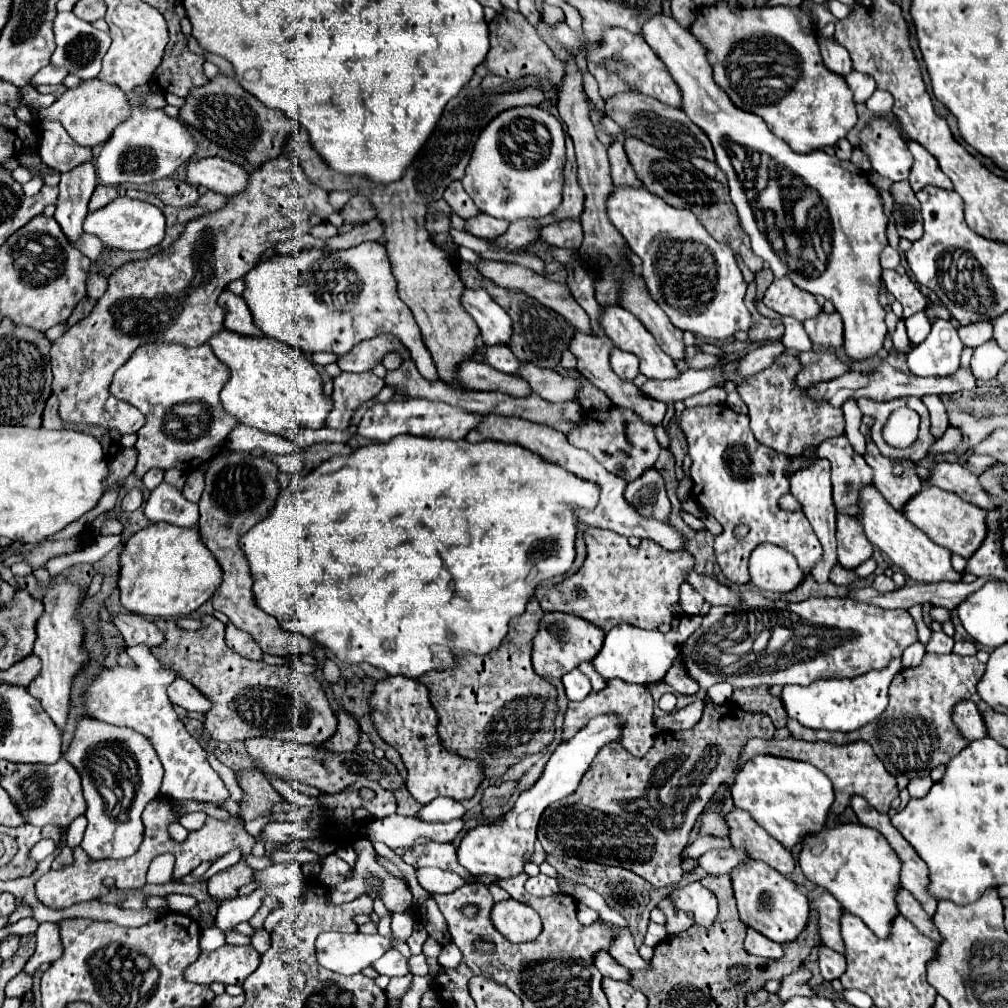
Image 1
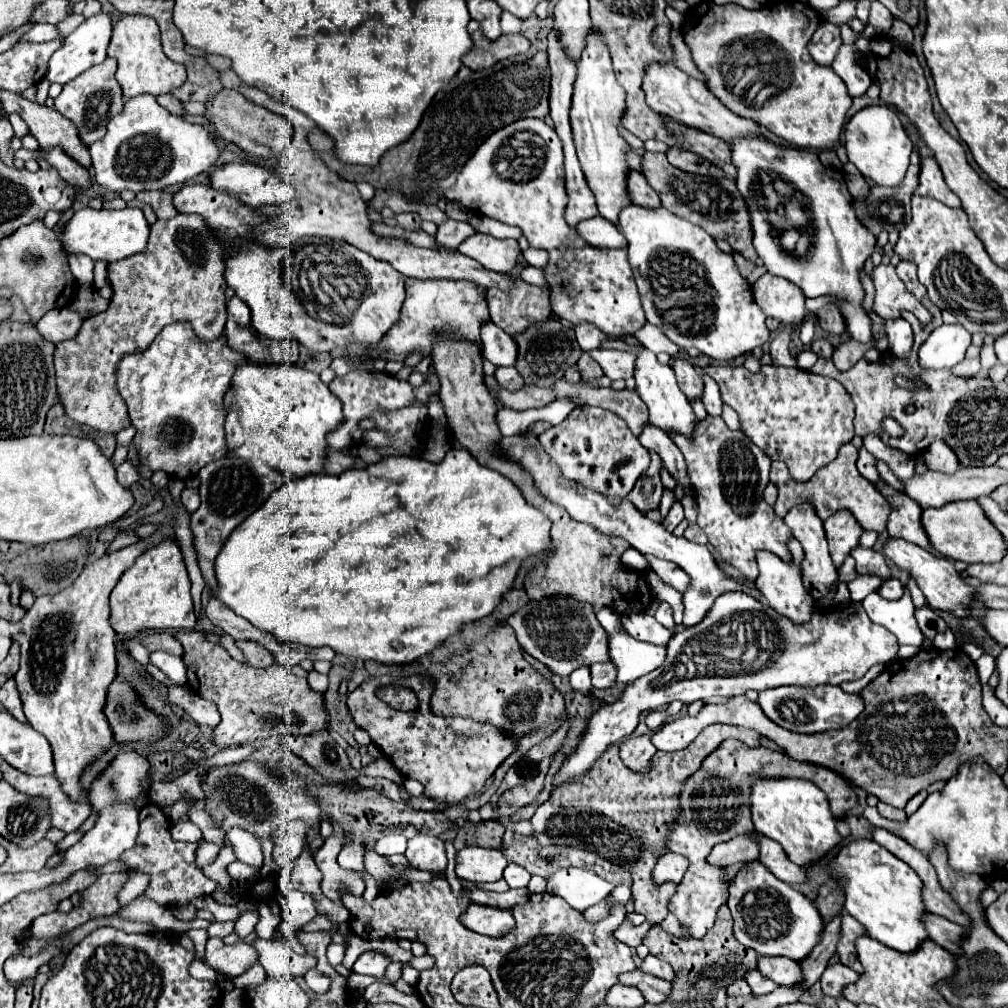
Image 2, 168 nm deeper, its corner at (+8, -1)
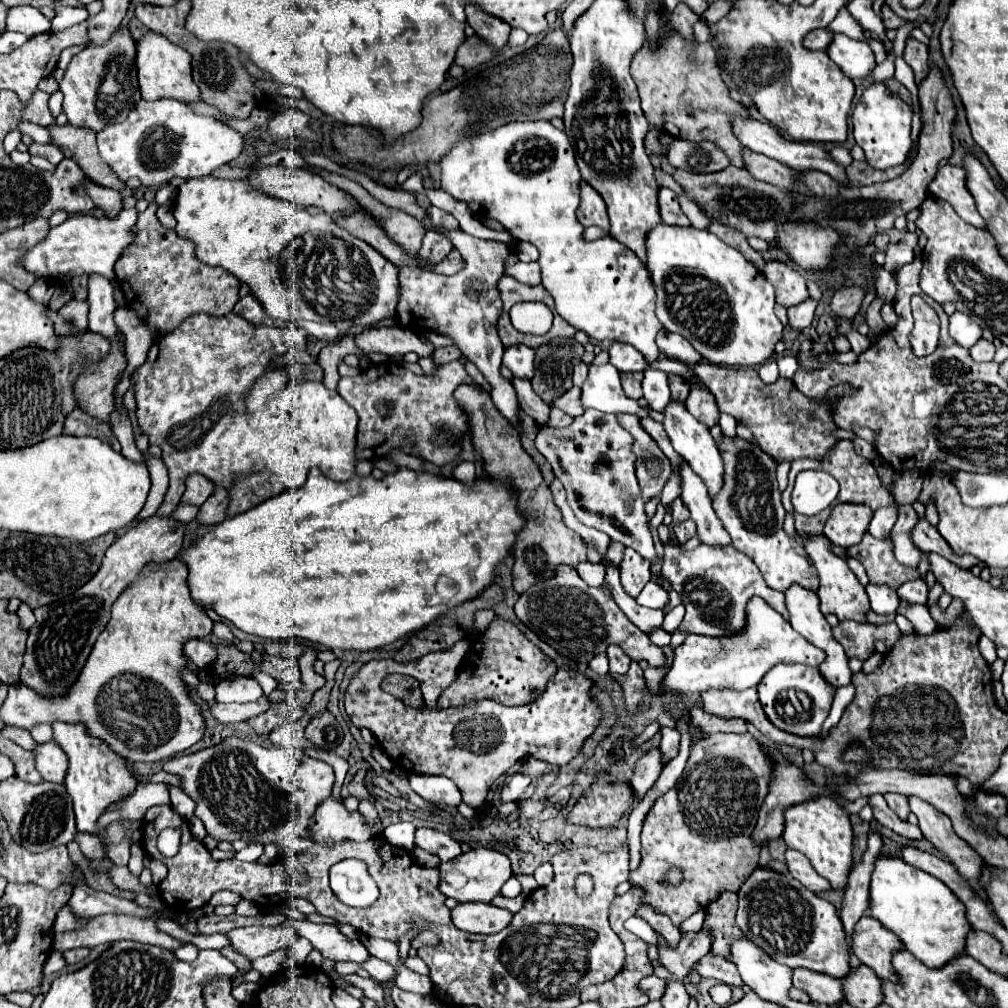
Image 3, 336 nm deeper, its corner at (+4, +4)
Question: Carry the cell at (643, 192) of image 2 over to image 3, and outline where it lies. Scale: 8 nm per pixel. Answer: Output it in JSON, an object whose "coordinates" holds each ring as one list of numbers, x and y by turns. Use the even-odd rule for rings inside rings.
{"coordinates":[[661,186,659,194,657,194,657,200,659,200,659,214,661,214,663,222,679,224,679,226,689,226,689,220,683,214,683,210,681,210,681,206,677,202,677,194,673,190]]}

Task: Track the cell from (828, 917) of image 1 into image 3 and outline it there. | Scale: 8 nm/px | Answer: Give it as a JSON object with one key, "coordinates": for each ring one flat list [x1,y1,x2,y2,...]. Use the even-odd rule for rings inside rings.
{"coordinates":[[861,916,855,926,851,950,865,966,873,968,881,980,897,982,897,976,891,968,891,954,899,948,903,946,893,932,883,928,883,924,875,918]]}

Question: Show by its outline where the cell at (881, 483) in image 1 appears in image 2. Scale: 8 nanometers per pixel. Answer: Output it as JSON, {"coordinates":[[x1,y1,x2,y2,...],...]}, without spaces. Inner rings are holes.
{"coordinates":[[881,483,879,491,885,495,885,499,893,507,891,517,889,517,889,525,887,525,889,535,893,539,905,539,909,543,925,547,929,553,937,555,937,551,931,547,931,543,927,539,927,533,923,531,921,507,917,507,917,503,913,503,913,499,909,499,905,493,891,489,887,483]]}

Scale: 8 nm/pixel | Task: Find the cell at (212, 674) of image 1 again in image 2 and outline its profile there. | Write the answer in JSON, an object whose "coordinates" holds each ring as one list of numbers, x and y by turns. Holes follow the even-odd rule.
{"coordinates":[[179,631,177,641,185,647,183,661,189,669,187,683,191,691,213,701,221,711,221,723,215,727,217,747,227,749,273,735,311,735,325,729,323,695,311,691,307,679,295,677,289,667,275,663,259,669,239,663,221,645,209,643,199,631]]}

